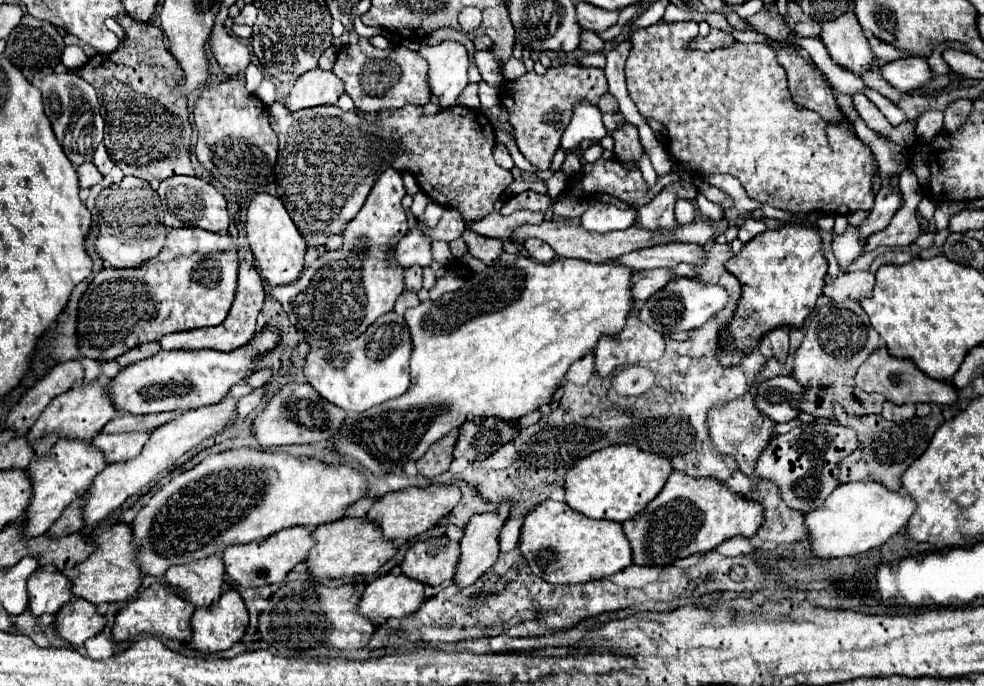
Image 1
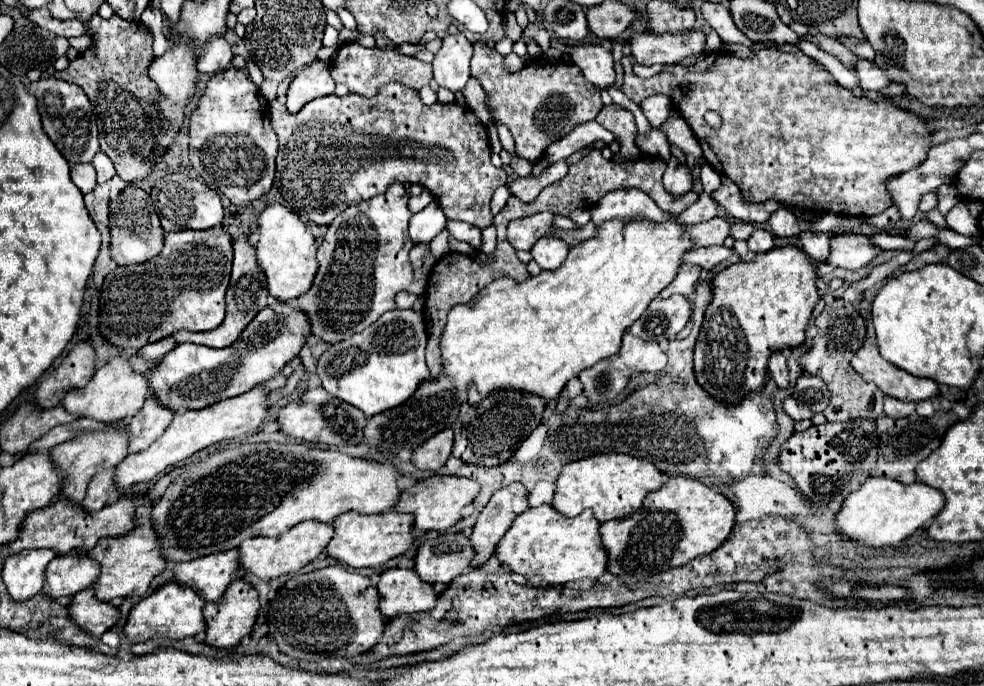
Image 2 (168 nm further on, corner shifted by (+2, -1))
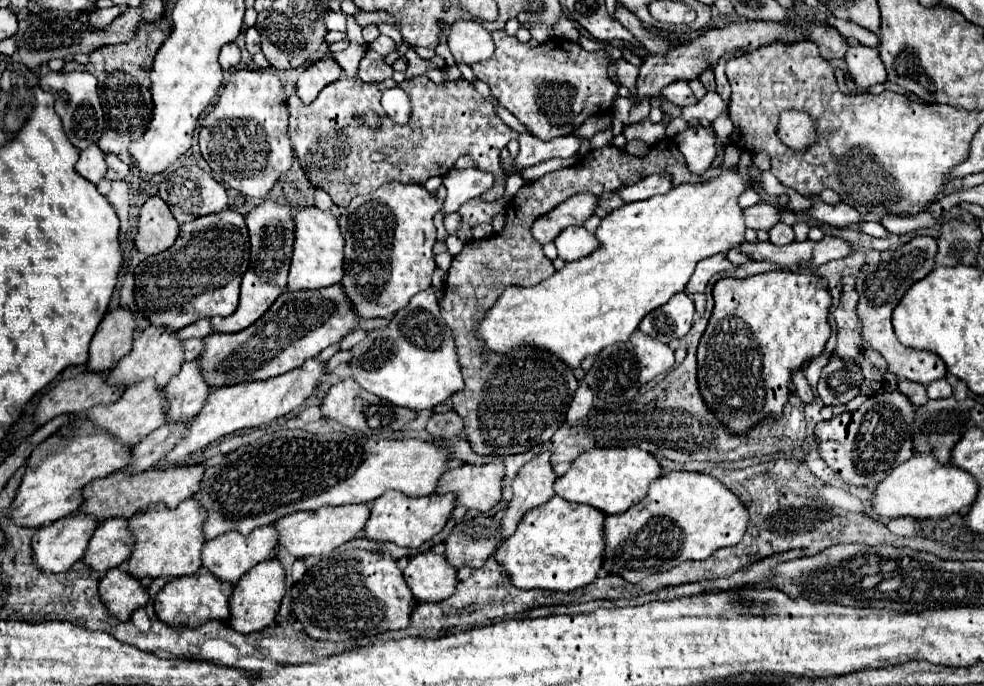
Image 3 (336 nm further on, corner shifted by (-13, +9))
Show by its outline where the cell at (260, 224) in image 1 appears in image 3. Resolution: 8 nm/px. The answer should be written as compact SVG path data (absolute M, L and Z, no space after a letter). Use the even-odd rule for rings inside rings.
M307 206L297 212L293 258L289 268L289 290L319 290L337 284L343 276L343 236L337 218L331 212L321 212L317 206Z

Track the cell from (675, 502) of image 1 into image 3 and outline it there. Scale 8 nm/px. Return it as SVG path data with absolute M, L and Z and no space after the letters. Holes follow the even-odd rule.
M669 472L651 482L643 502L631 506L631 510L627 510L625 514L613 514L605 518L607 548L603 568L635 584L649 574L671 570L679 562L705 560L717 548L735 546L743 538L747 522L749 522L747 506L735 492L727 490L727 486L723 486L723 482L719 482L715 476L701 472Z

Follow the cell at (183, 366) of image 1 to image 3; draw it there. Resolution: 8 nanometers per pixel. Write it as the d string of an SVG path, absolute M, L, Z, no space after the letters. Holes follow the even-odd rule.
M333 284L321 290L285 290L277 302L243 332L237 334L209 334L203 340L203 352L197 362L203 370L203 378L213 388L255 382L259 378L275 378L289 370L299 368L307 358L317 356L323 348L337 344L357 326L357 316L351 310L341 284Z

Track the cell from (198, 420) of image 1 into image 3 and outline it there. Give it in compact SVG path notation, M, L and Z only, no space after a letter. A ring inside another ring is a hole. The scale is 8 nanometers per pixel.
M309 358L299 370L291 370L291 372L277 376L277 378L243 382L243 384L235 384L235 386L223 386L219 390L215 388L209 394L203 410L191 420L187 434L183 434L183 438L177 442L175 450L171 450L171 454L165 454L161 458L161 462L163 464L183 462L195 450L201 450L207 444L211 444L223 436L229 436L241 428L263 426L263 424L279 418L283 414L293 412L295 408L299 408L303 404L303 400L313 392L313 388L321 380L323 366L325 366L325 362L319 362L317 358Z

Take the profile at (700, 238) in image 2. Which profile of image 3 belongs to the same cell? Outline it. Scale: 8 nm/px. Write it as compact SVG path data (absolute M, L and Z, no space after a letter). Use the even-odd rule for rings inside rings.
M759 202L759 204L743 210L745 224L753 230L759 230L759 228L769 230L771 226L775 226L779 222L777 214L779 214L779 208L775 204L767 204L767 202Z

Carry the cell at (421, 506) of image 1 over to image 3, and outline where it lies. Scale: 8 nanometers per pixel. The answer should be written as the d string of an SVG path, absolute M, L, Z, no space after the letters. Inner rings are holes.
M499 462L483 466L457 466L447 470L437 482L435 494L455 494L455 506L487 512L501 500L501 478L505 466Z

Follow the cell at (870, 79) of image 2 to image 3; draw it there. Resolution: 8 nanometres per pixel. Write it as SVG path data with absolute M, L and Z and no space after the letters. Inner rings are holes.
M855 46L847 50L845 62L849 66L849 74L861 88L871 88L879 82L887 82L887 70L879 58L877 48Z

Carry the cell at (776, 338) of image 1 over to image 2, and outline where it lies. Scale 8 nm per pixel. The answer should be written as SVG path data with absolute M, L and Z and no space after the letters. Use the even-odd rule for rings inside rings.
M774 352L770 358L770 376L780 388L788 388L788 368L786 368L786 358L782 352Z

